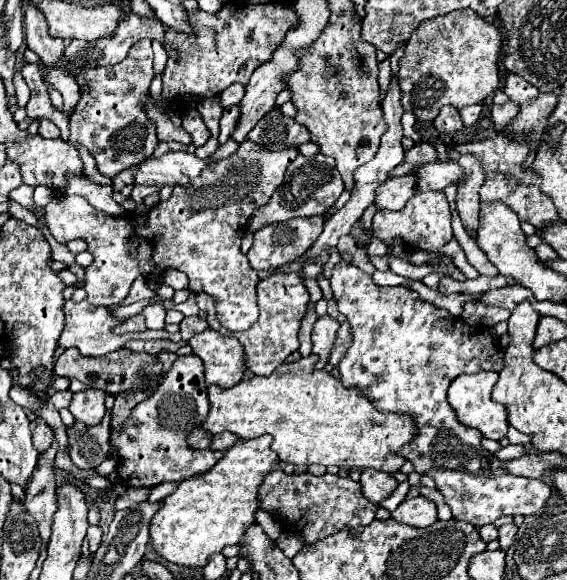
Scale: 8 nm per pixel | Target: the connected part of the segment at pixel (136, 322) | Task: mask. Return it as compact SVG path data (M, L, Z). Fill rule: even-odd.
M138 314L138 316L134 316L134 318L126 318L124 322L120 322L112 332L116 332L116 334L126 334L126 332L144 332L146 330L146 318L144 318L144 314Z

